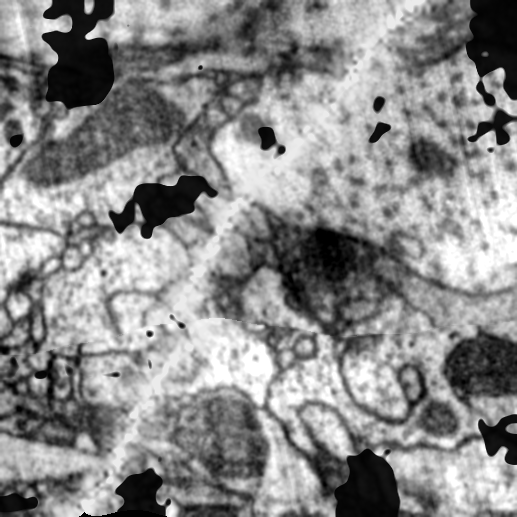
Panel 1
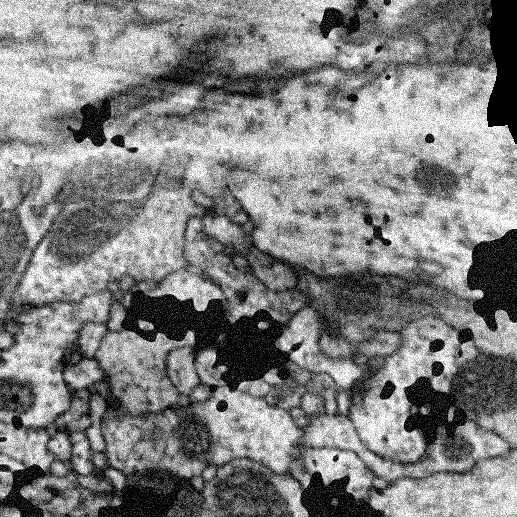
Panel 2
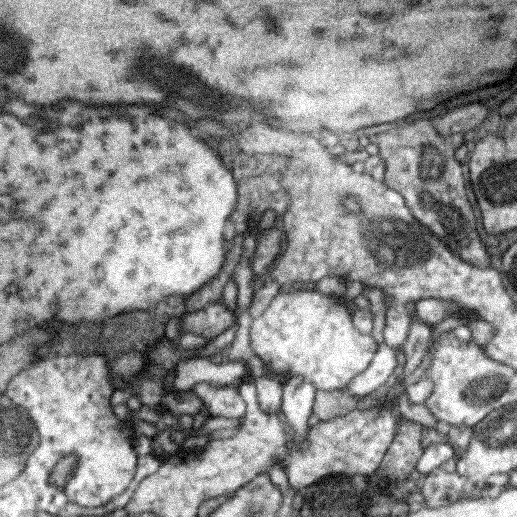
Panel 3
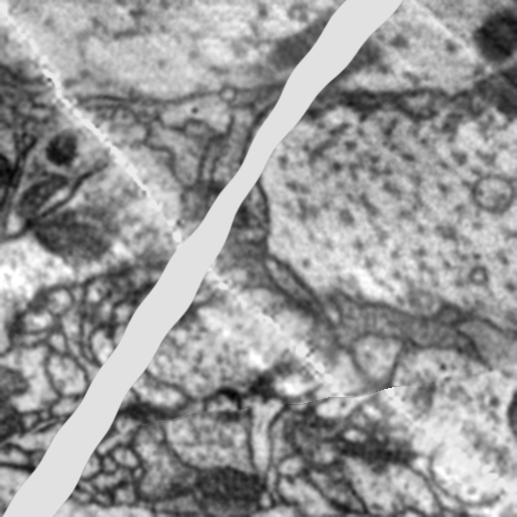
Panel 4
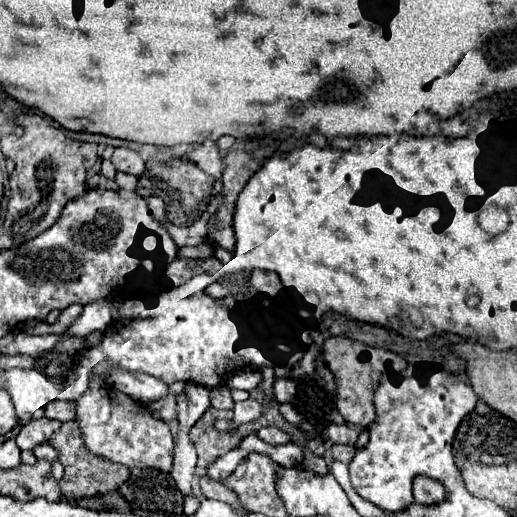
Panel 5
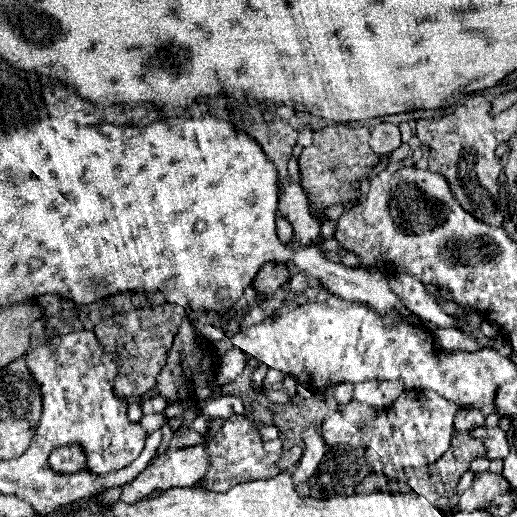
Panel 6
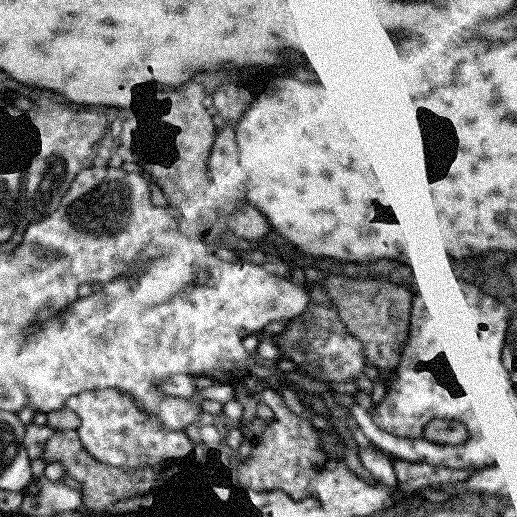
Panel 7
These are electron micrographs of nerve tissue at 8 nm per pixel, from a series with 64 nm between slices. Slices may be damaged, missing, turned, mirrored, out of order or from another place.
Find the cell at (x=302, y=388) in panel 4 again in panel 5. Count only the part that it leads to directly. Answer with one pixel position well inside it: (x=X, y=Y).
(x=249, y=380)

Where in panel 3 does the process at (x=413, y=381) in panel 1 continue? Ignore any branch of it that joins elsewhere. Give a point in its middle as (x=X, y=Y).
(x=60, y=473)

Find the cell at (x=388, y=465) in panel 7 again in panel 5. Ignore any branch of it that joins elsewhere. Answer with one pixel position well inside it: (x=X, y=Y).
(x=306, y=495)

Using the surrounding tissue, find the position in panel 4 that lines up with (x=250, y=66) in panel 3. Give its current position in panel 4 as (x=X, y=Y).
(x=220, y=36)

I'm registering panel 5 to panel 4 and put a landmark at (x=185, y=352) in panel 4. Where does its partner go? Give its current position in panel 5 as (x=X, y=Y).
(x=153, y=337)

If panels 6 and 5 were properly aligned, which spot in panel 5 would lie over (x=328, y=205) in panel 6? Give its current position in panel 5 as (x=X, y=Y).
(x=182, y=230)

